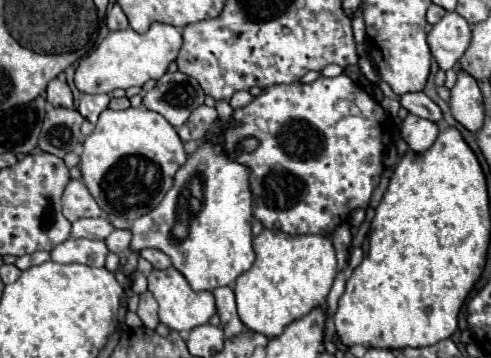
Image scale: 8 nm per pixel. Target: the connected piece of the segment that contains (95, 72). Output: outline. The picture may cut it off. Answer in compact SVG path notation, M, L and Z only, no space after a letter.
M153 23L147 33L137 33L131 27L111 31L89 57L81 59L75 71L75 85L83 93L111 93L133 85L141 87L149 79L159 79L169 69L181 49L181 43L181 31L165 23Z

